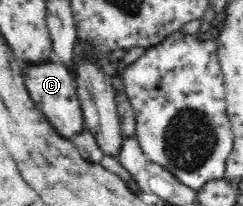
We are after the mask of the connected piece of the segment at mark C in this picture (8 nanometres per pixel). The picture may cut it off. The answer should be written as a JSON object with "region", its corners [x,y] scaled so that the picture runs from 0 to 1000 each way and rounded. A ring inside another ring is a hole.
{"region":[[[210,296],[177,306],[91,311],[95,388],[128,481],[210,592],[235,646],[276,675],[296,675],[342,636],[346,578],[333,549],[333,505],[321,476],[321,413],[305,393],[305,364],[267,316],[226,311]]]}

